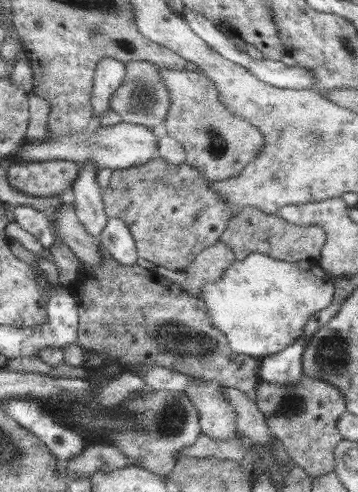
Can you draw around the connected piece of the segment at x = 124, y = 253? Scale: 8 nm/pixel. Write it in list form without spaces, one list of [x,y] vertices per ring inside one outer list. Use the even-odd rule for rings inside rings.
[[[108,218],[107,225],[99,235],[99,241],[108,253],[122,265],[134,265],[139,255],[135,239],[128,227],[120,220]]]

